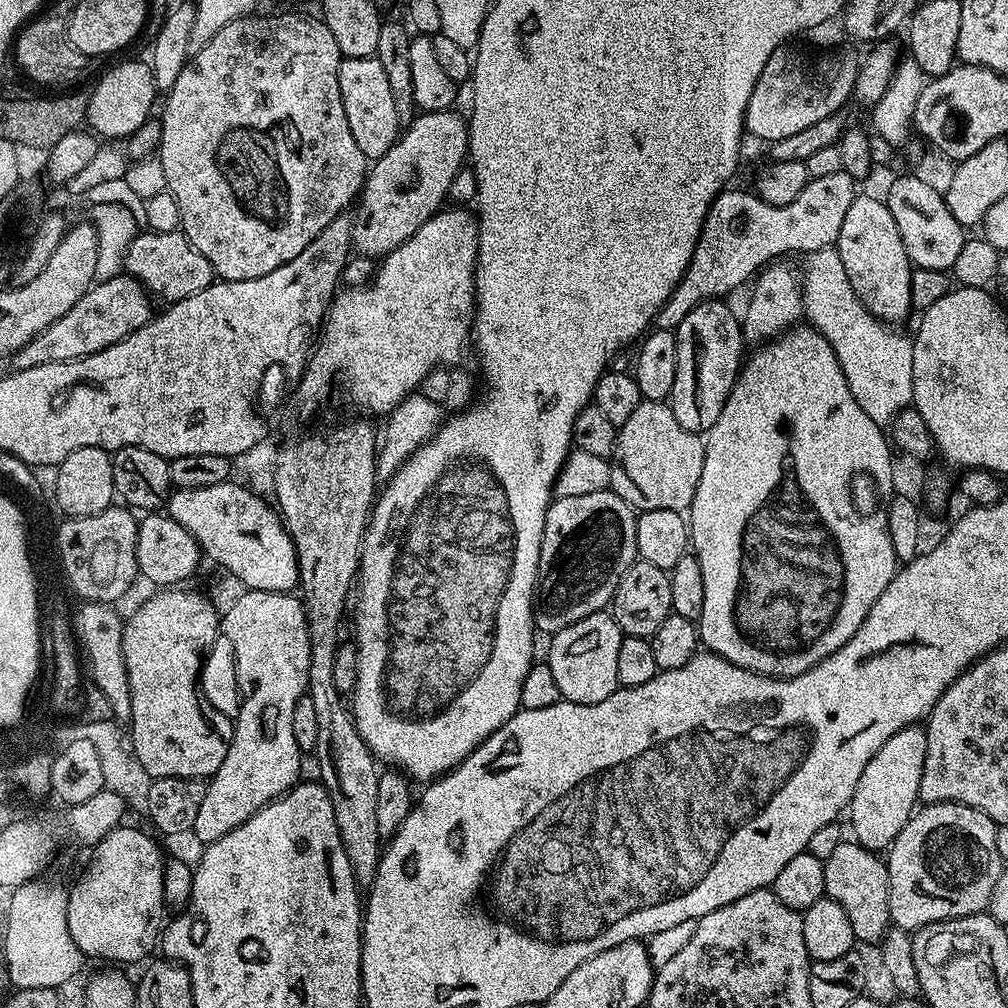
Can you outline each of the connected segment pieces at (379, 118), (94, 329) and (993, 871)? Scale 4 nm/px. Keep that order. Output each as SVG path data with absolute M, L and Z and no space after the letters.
M375 56L341 59L338 90L342 90L346 122L350 122L350 134L354 134L358 150L362 150L370 162L382 158L382 154L394 146L402 131L398 110L394 107L394 93L390 91L390 81L386 79L386 70L382 70L382 62L378 62Z
M121 274L99 281L93 284L89 292L82 294L82 298L78 298L78 302L74 302L74 306L70 306L62 318L58 318L58 322L46 326L42 334L30 338L22 350L14 353L10 358L11 367L15 370L30 370L30 366L80 360L83 356L106 350L106 346L114 346L152 319L154 309L151 302L149 293L133 276Z
M954 802L925 804L913 812L886 852L892 924L912 934L940 920L957 920L985 911L990 902L990 893L994 890L994 881L1002 867L998 845L994 842L997 827L989 816L982 814L982 810Z

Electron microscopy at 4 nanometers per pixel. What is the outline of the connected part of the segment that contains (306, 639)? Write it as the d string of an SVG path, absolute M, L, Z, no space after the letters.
M252 589L242 592L242 596L237 595L230 609L223 611L218 622L219 633L229 639L234 644L237 684L241 694L239 714L233 721L232 738L228 744L227 754L222 760L222 765L215 774L207 781L206 795L202 798L202 803L198 806L198 815L194 818L194 826L190 829L191 835L195 835L203 845L209 845L218 838L224 837L230 830L236 829L244 821L248 821L258 810L267 806L271 800L277 800L284 793L296 787L300 776L300 759L302 753L298 742L294 742L294 706L307 693L308 675L310 674L310 634L308 633L308 619L304 613L304 601L299 595L292 592L262 592Z

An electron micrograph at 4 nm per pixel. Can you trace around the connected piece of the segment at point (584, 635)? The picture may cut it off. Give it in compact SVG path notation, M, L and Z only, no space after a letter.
M611 611L595 612L551 637L552 645L548 648L546 663L550 666L550 674L554 674L554 682L558 682L561 697L575 704L597 704L602 698L610 698L620 684L618 678L618 646L622 646L624 633L621 632L618 622Z

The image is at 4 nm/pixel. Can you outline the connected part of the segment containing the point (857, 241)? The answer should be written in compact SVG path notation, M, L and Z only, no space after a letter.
M857 195L850 210L846 210L846 218L842 218L842 230L834 247L842 258L842 266L846 266L846 274L850 277L850 286L854 286L854 294L858 294L861 302L874 315L885 322L900 322L896 320L907 318L908 312L913 311L910 278L914 265L906 254L906 246L902 246L898 222L894 222L894 214L890 214L883 199L875 200L872 196Z

